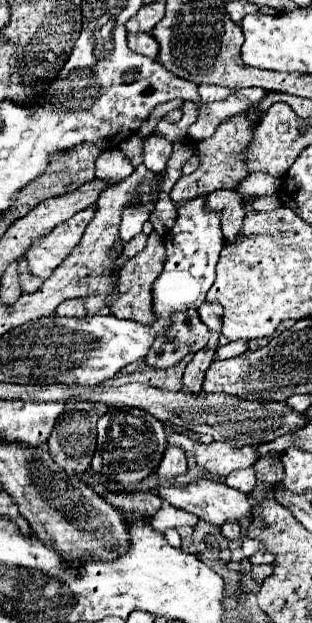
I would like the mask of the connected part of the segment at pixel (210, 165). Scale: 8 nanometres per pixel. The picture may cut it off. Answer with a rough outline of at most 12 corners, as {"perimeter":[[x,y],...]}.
{"perimeter":[[266,93],[250,113],[230,117],[200,141],[200,167],[182,175],[174,203],[250,175],[246,149],[258,121],[282,93]]}

